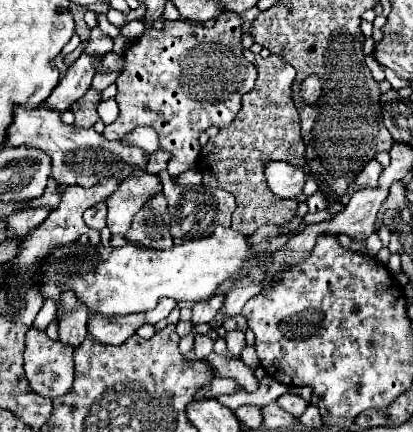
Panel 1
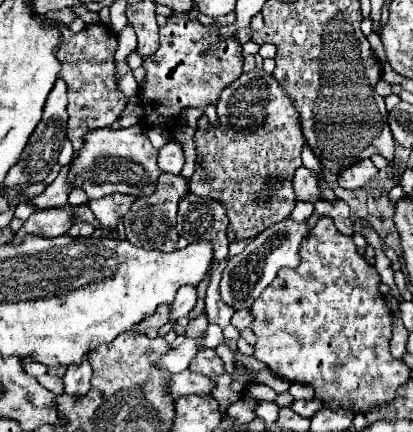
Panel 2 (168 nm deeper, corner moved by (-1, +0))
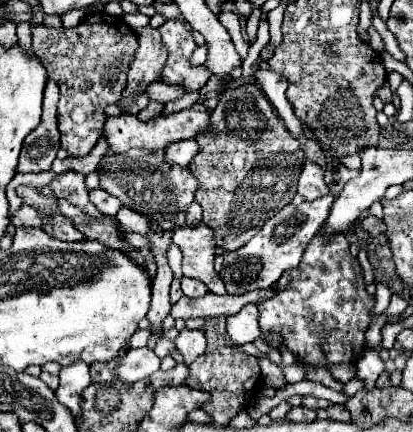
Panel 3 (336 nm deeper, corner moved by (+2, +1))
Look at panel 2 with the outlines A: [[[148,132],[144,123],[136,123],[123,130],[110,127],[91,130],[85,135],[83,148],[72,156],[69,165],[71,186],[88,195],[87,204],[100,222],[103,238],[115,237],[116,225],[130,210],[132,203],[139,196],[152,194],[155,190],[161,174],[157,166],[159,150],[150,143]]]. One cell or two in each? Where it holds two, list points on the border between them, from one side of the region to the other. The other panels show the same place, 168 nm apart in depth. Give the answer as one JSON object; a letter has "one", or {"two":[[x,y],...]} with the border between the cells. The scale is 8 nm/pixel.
{"A":{"two":[[136,198],[128,193],[116,191],[89,199]]}}

